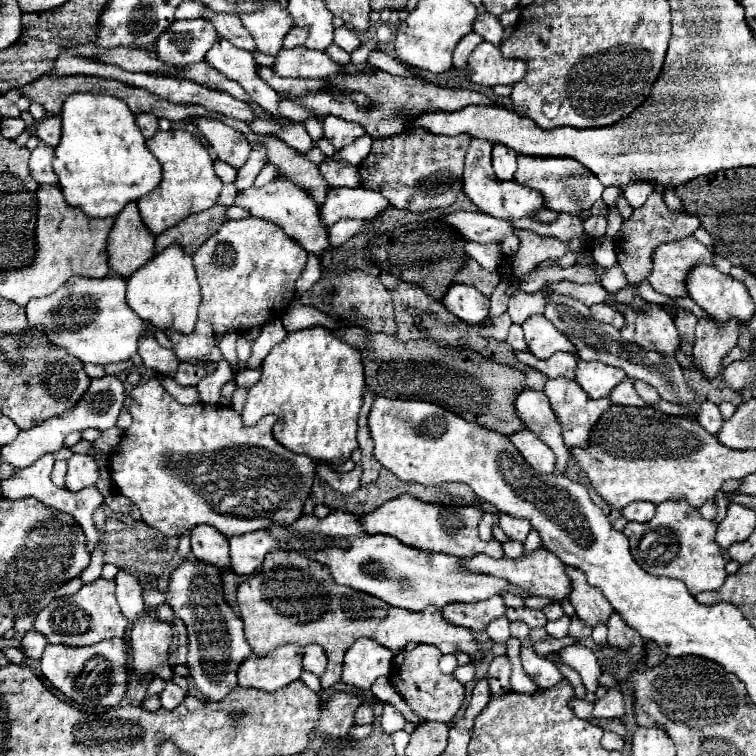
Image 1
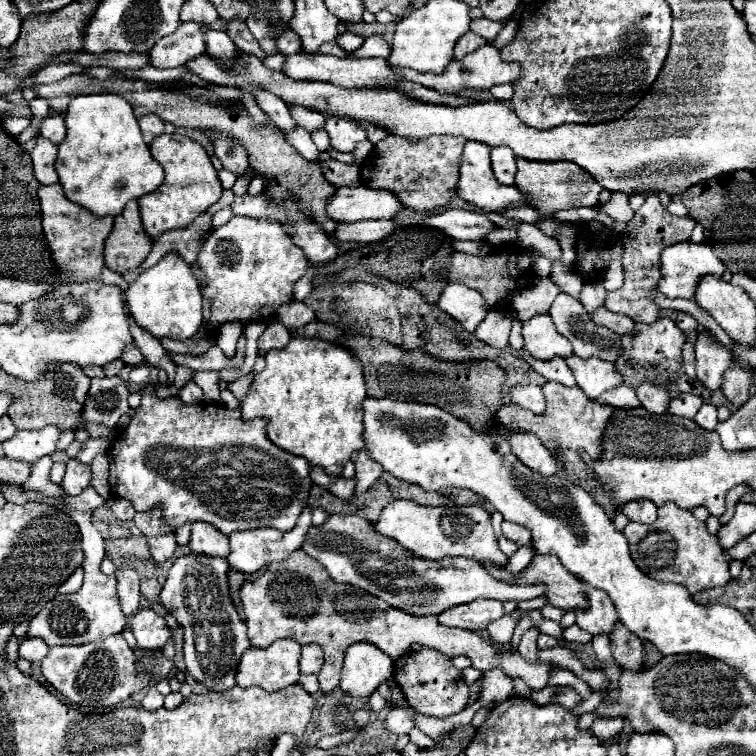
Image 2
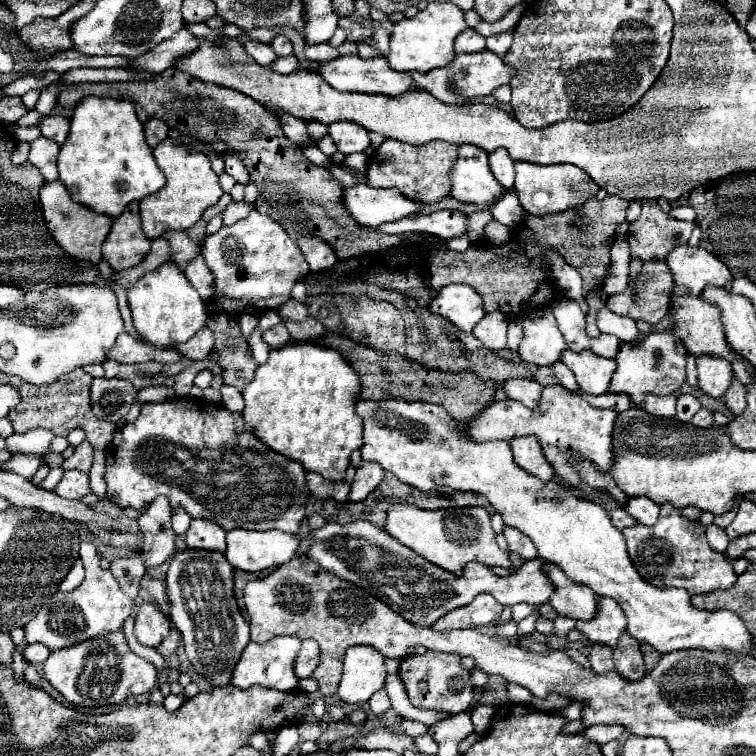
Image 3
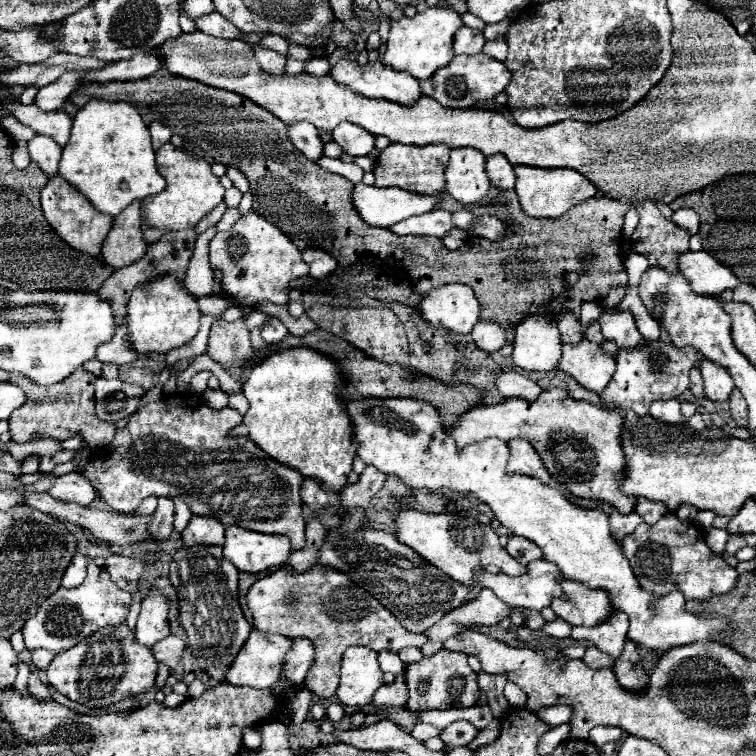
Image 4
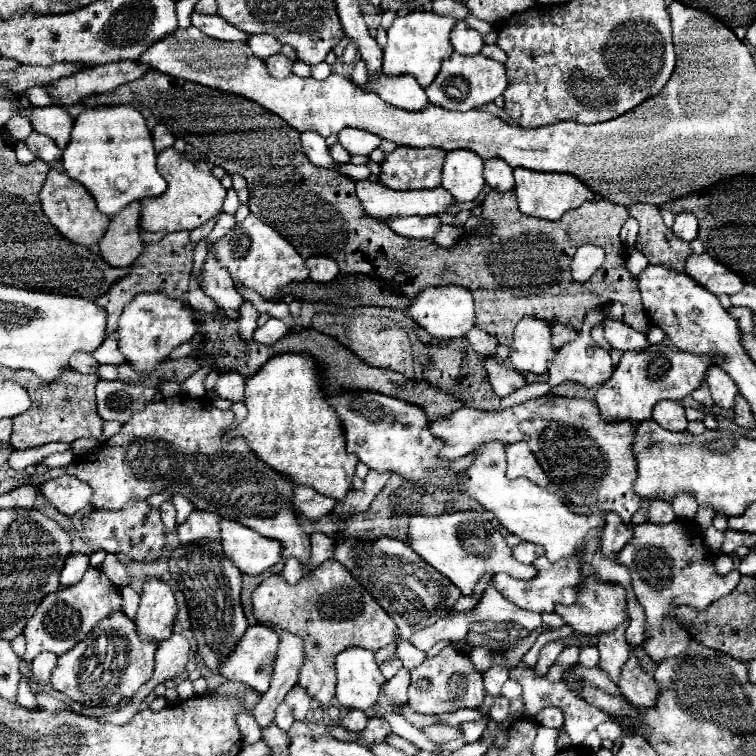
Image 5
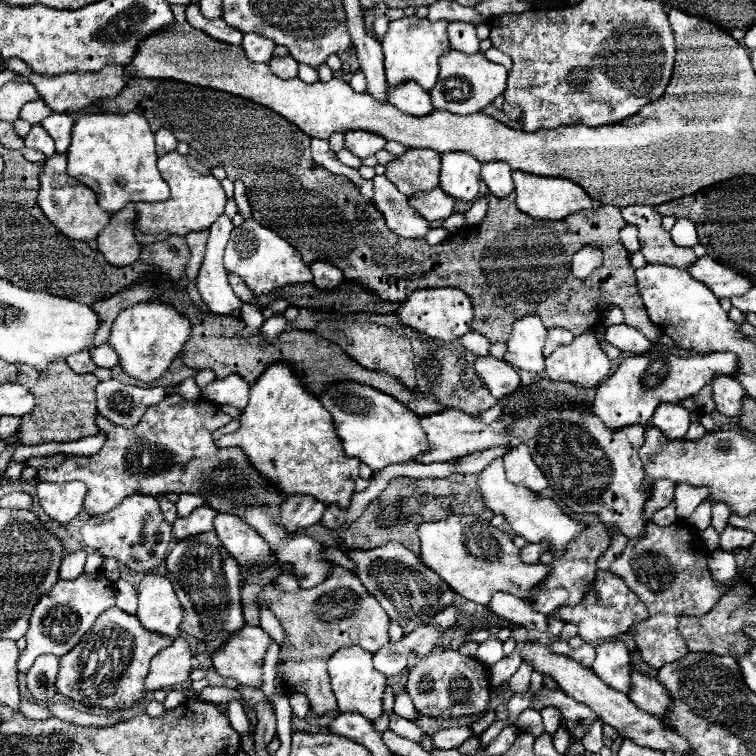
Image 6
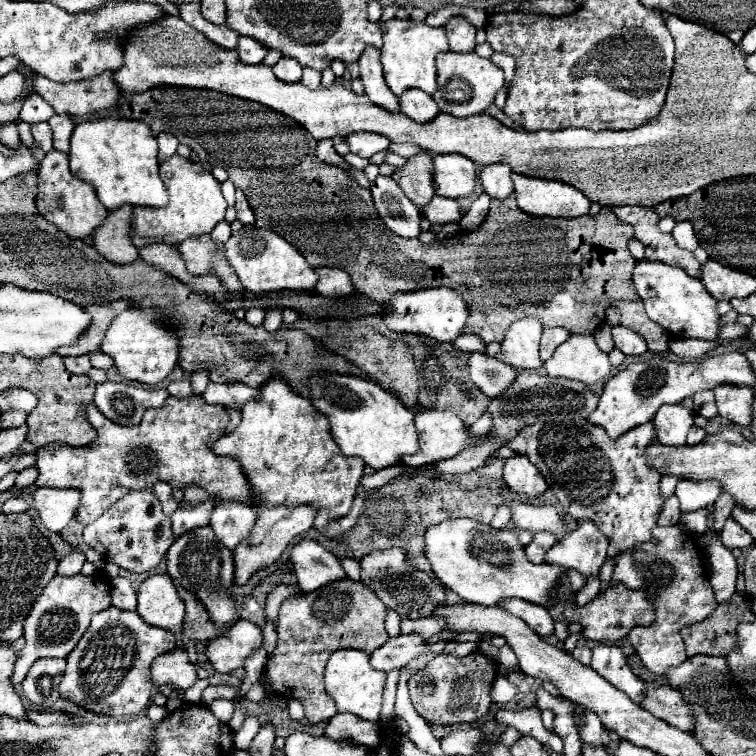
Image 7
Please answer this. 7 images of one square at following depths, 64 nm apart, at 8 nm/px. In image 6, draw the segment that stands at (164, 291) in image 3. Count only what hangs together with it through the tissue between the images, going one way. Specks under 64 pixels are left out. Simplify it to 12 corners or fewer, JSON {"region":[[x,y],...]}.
{"region":[[160,300],[124,308],[110,344],[132,378],[164,374],[192,334]]}

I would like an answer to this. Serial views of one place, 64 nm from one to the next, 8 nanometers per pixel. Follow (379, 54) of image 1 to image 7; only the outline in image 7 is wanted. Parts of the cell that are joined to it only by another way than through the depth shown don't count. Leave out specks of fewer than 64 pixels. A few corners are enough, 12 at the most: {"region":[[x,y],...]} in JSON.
{"region":[[476,52],[436,56],[434,100],[452,116],[484,112],[504,72]]}

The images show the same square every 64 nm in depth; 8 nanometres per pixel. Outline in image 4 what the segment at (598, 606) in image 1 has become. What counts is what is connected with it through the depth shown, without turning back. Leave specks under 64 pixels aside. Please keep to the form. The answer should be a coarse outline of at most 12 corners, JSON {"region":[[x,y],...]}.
{"region":[[622,610],[596,626],[574,626],[572,638],[588,640],[614,660],[628,630]]}

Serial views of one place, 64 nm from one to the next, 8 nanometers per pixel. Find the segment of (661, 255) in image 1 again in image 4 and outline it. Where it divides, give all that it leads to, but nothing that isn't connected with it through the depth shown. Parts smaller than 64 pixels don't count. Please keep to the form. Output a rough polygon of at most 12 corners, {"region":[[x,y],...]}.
{"region":[[706,250],[682,252],[678,272],[696,294],[720,296],[738,284]]}

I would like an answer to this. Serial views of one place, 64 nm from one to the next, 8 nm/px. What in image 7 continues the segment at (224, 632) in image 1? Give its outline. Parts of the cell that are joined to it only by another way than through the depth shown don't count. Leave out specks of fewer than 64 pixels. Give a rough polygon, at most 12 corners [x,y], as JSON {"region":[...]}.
{"region":[[212,528],[178,536],[168,574],[218,630],[236,620],[234,556]]}

